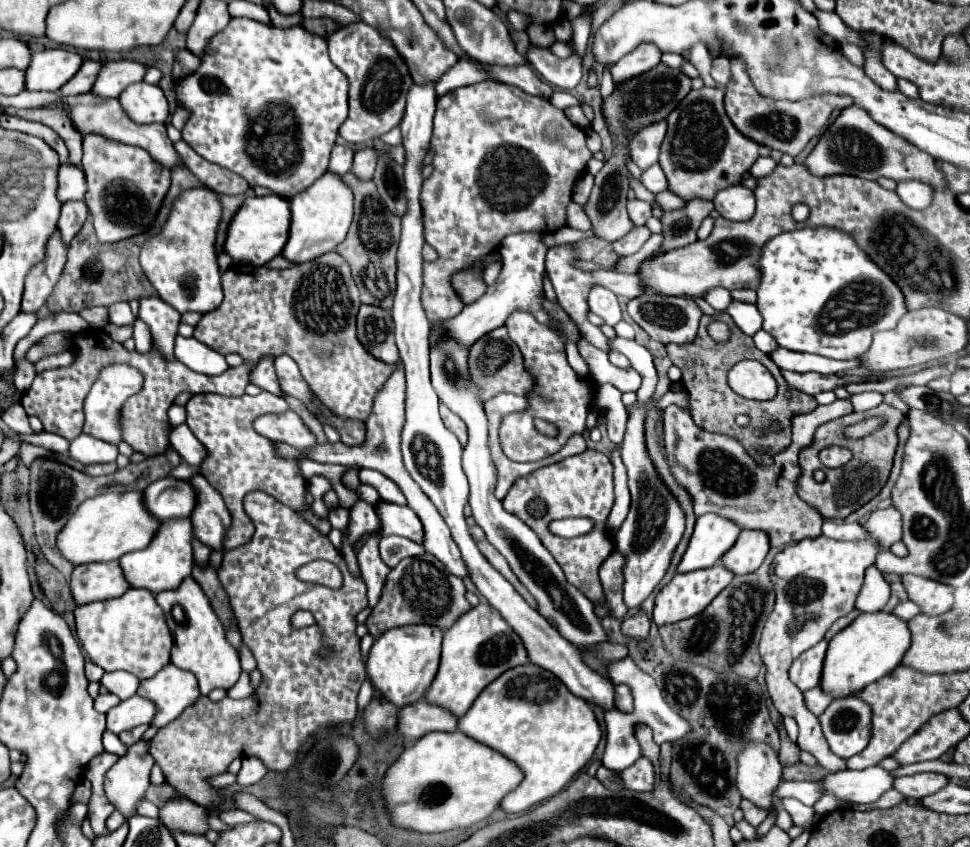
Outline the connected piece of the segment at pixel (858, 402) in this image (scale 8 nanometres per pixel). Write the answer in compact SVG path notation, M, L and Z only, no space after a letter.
M862 392L862 394L854 394L850 396L850 402L854 406L854 412L864 412L870 410L874 406L878 406L882 402L882 394L880 392Z

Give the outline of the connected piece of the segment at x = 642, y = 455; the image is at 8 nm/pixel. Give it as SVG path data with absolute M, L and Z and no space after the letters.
M652 400L646 402L646 406L638 412L634 412L628 420L628 428L626 428L626 434L624 434L624 442L622 442L622 460L628 468L628 488L630 488L630 494L632 494L632 506L630 506L630 512L628 512L628 518L624 520L624 524L620 526L618 534L614 536L614 550L620 552L626 562L624 562L624 604L628 610L632 608L640 608L642 602L652 594L652 590L656 588L656 584L662 580L662 576L666 574L666 568L670 564L670 558L672 558L672 552L676 548L676 544L680 542L682 538L682 532L684 532L684 516L682 516L682 510L678 506L678 502L672 498L672 494L666 490L666 486L662 484L662 480L658 478L648 454L646 454L646 446L644 446L644 414L652 408Z

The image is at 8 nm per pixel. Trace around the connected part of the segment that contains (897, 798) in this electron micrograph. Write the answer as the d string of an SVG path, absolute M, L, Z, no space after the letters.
M888 790L878 802L874 804L866 804L866 806L858 806L856 810L874 810L874 808L892 808L894 804L900 804L904 802L906 798L902 798L902 794L898 790Z

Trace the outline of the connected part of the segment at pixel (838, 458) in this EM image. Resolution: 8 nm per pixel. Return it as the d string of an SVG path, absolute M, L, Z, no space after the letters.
M832 446L821 450L819 458L827 468L839 468L851 460L852 453L847 448Z

